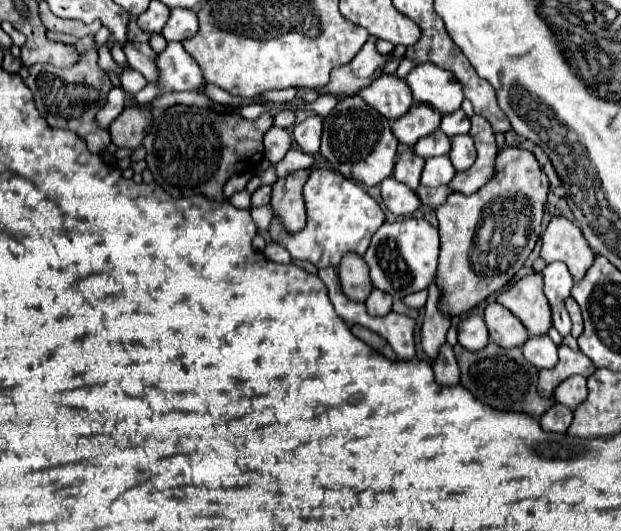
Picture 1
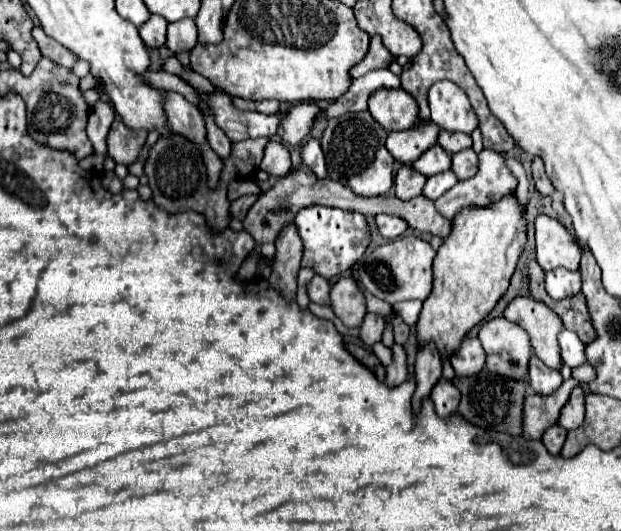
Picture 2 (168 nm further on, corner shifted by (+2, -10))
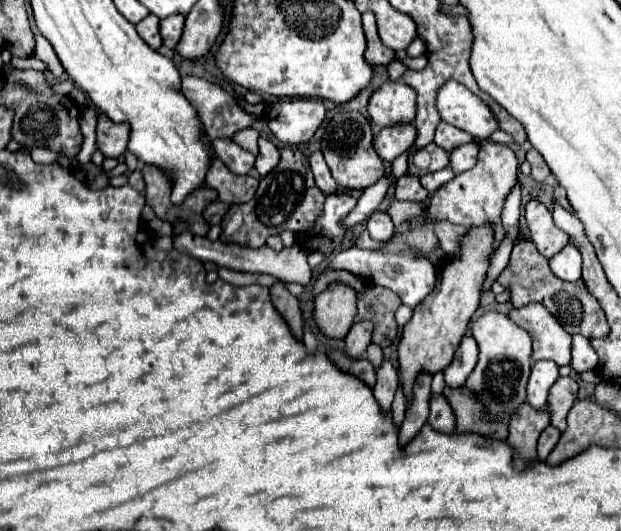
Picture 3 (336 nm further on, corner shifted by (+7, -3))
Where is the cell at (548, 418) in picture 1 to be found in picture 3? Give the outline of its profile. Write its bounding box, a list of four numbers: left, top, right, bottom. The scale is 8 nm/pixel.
[537,425,561,461]

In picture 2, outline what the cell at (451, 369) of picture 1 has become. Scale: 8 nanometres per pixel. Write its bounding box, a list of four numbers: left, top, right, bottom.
[430,380,458,418]

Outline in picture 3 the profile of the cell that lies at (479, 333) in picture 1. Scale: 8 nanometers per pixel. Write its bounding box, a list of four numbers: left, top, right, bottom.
[443,333,477,385]

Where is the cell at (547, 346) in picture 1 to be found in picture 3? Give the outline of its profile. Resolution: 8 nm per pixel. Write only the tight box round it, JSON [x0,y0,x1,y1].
[527,361,559,407]

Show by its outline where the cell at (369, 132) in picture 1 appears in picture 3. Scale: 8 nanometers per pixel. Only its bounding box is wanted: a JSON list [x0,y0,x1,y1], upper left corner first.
[321,111,385,189]

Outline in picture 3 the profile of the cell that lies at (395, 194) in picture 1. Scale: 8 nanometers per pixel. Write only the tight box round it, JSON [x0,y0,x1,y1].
[367,211,393,241]

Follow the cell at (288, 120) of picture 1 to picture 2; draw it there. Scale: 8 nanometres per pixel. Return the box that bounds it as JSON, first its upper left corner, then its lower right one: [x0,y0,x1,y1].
[278,102,320,146]

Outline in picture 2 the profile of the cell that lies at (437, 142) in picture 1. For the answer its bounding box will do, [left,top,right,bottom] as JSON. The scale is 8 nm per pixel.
[414,144,450,176]

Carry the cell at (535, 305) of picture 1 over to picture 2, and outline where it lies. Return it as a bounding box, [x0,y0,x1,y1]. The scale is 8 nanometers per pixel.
[504,296,564,370]

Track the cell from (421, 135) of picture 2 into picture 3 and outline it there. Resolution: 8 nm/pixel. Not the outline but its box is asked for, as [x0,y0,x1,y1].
[373,123,417,161]

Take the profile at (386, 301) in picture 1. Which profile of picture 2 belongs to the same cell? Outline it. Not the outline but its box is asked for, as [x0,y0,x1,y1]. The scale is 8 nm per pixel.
[360,314,384,348]

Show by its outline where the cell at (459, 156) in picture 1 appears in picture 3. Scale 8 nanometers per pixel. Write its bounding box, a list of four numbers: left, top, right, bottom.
[451,143,479,175]

